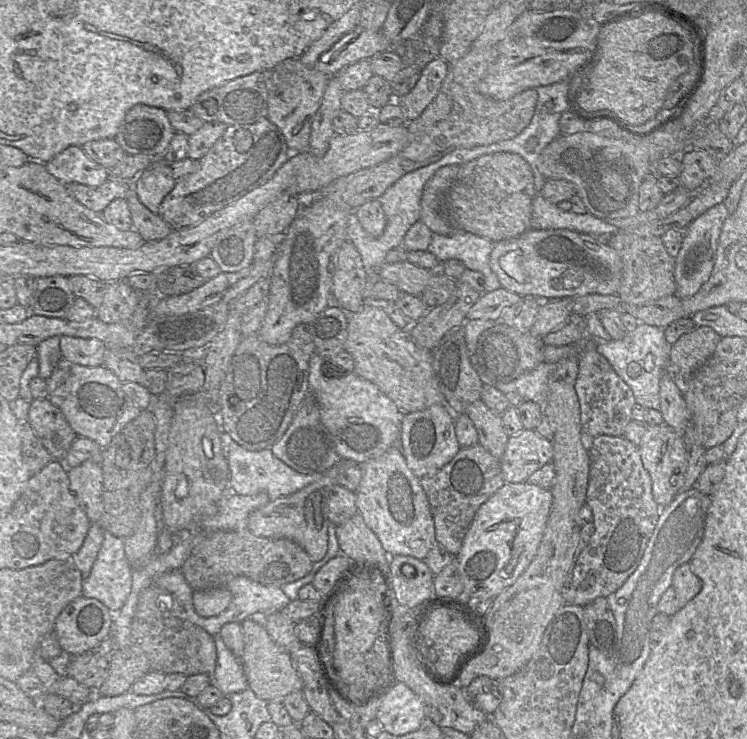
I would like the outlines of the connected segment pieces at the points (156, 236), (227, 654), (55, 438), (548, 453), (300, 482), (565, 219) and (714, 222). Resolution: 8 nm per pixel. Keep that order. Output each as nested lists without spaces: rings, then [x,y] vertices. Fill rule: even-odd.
[[[135,190],[129,191],[126,200],[133,222],[132,230],[138,232],[145,243],[162,240],[172,232],[172,228],[158,214],[140,202]]]
[[[214,635],[217,650],[216,668],[213,672],[215,684],[225,697],[249,688],[243,665],[227,648],[220,635]]]
[[[48,398],[33,399],[28,422],[53,460],[64,462],[70,446],[78,436],[60,408]]]
[[[523,429],[510,436],[500,459],[500,468],[505,483],[520,483],[545,464],[552,462],[553,443],[536,430]]]
[[[227,438],[226,458],[230,470],[230,488],[232,493],[238,495],[266,493],[270,500],[275,500],[279,497],[289,496],[324,476],[324,473],[298,473],[279,460],[272,453],[270,448],[259,451],[249,451],[230,438]]]
[[[537,194],[532,203],[531,229],[568,229],[591,236],[602,234],[618,234],[619,229],[606,220],[595,218],[595,221],[585,219],[590,214],[579,195],[573,196],[573,212],[564,211],[558,205],[546,200],[542,194]]]
[[[719,203],[693,220],[683,231],[681,248],[674,260],[675,282],[679,298],[688,298],[695,295],[702,285],[708,281],[713,271],[719,237],[724,221],[729,213],[725,203]]]

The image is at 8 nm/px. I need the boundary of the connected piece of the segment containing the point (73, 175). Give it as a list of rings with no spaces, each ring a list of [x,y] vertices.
[[[71,146],[45,164],[47,171],[64,185],[77,183],[99,187],[110,178],[110,171],[92,161],[82,147]]]

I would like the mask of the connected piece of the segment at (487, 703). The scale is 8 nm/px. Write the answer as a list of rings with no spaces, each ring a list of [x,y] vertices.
[[[478,676],[461,689],[464,689],[467,701],[488,716],[493,715],[502,700],[499,680],[487,676]]]

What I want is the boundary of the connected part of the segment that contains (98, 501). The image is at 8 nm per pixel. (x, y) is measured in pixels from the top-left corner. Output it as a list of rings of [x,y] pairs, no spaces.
[[[87,460],[68,468],[70,489],[91,523],[97,523],[104,510],[103,471],[99,461]]]

